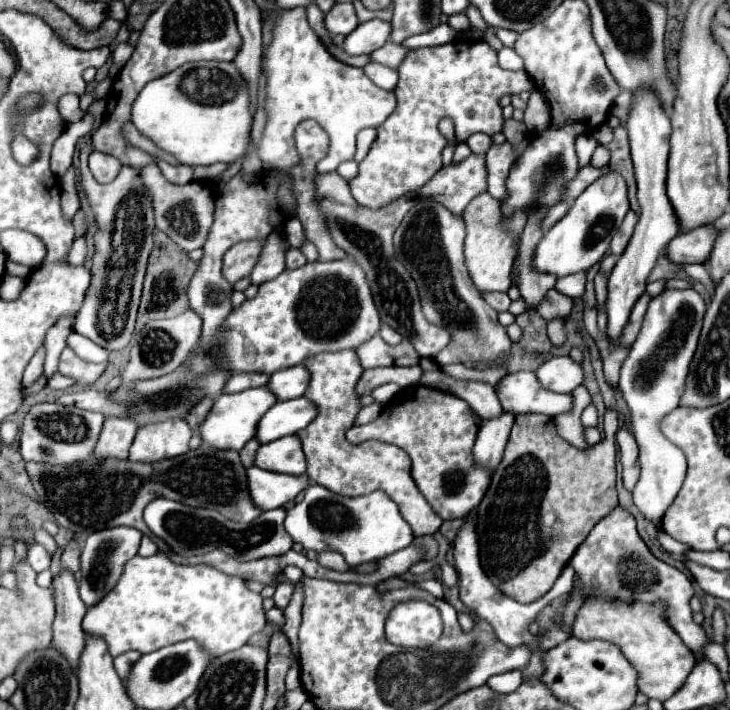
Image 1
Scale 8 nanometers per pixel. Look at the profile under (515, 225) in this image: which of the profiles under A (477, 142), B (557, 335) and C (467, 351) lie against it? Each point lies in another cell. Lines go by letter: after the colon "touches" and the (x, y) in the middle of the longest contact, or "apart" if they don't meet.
A: apart
B: apart
C: touches (464, 259)

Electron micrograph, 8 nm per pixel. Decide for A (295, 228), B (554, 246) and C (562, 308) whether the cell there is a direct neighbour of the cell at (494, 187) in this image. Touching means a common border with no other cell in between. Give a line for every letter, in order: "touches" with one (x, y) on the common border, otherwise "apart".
A: apart
B: apart
C: apart

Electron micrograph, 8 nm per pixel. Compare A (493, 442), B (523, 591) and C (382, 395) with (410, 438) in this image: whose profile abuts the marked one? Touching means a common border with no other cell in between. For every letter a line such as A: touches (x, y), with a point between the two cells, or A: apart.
A: touches (473, 454)
B: touches (484, 493)
C: touches (392, 399)

